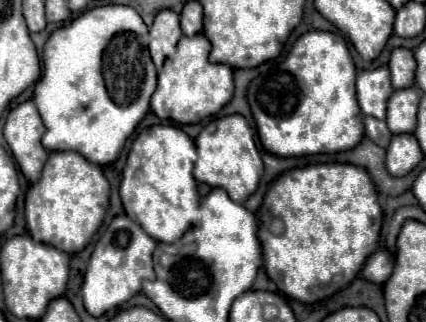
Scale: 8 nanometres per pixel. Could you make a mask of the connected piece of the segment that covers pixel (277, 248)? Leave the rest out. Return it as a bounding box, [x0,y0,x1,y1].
[259,163,381,303]

